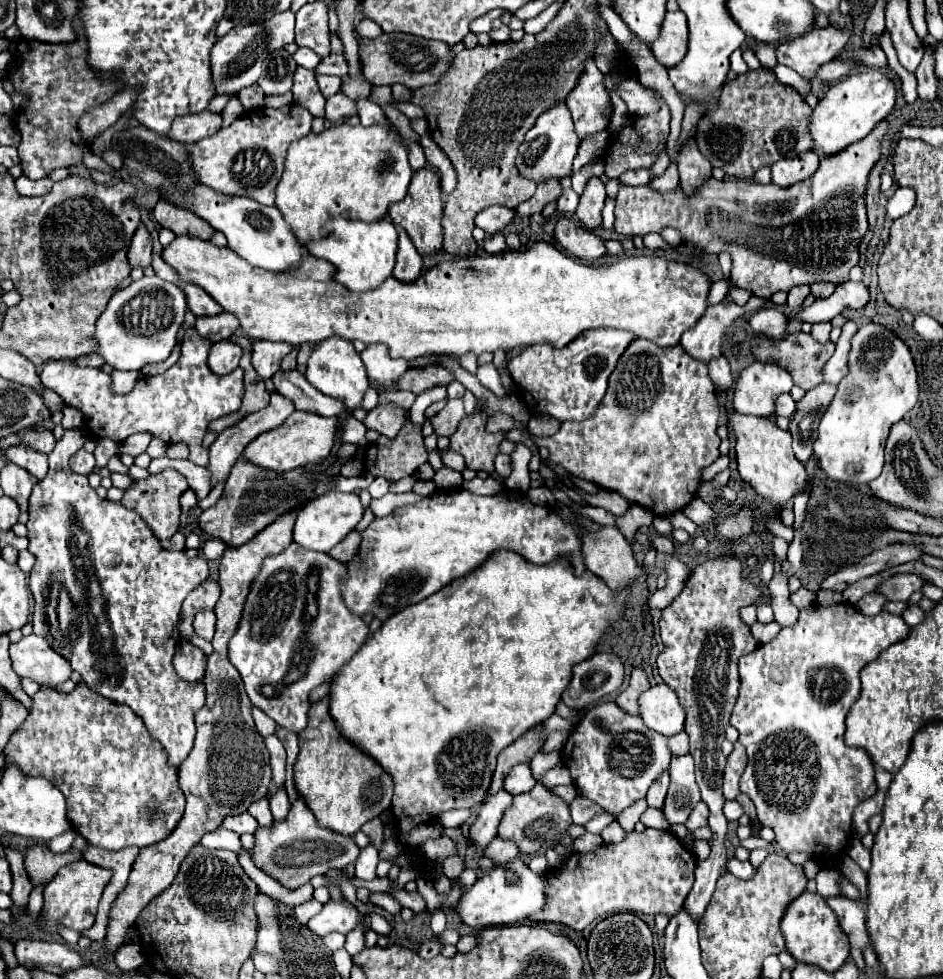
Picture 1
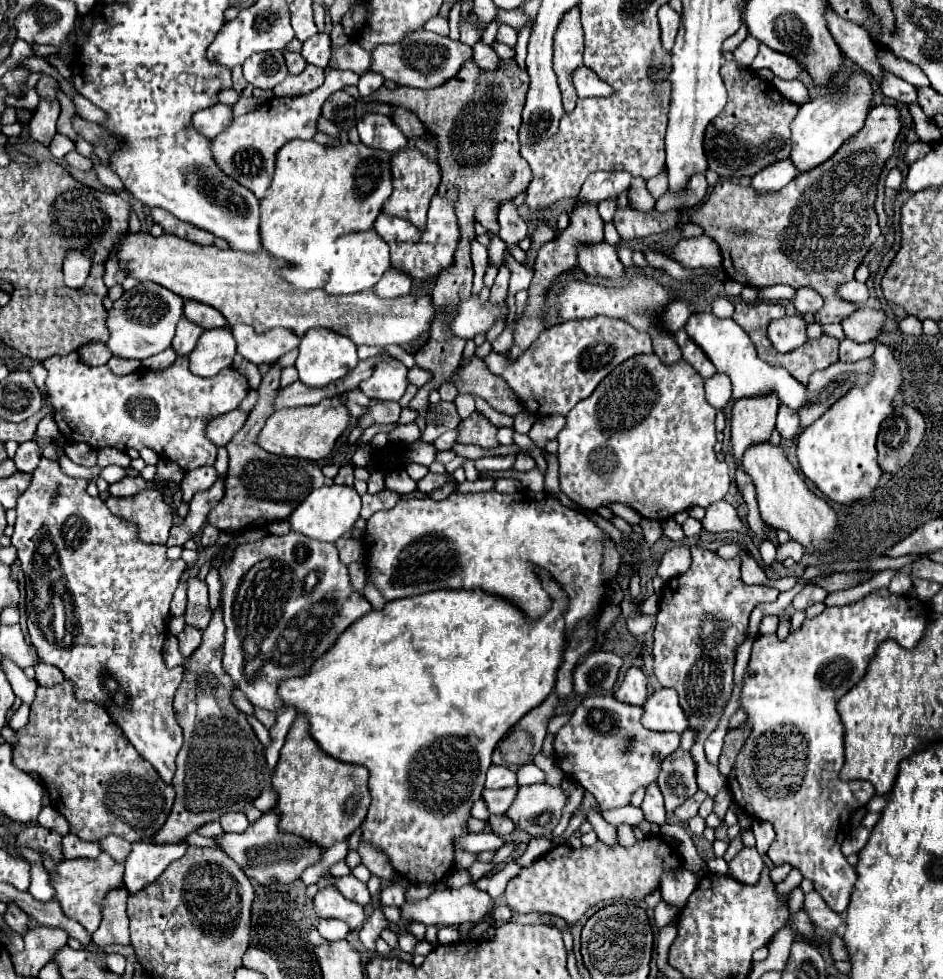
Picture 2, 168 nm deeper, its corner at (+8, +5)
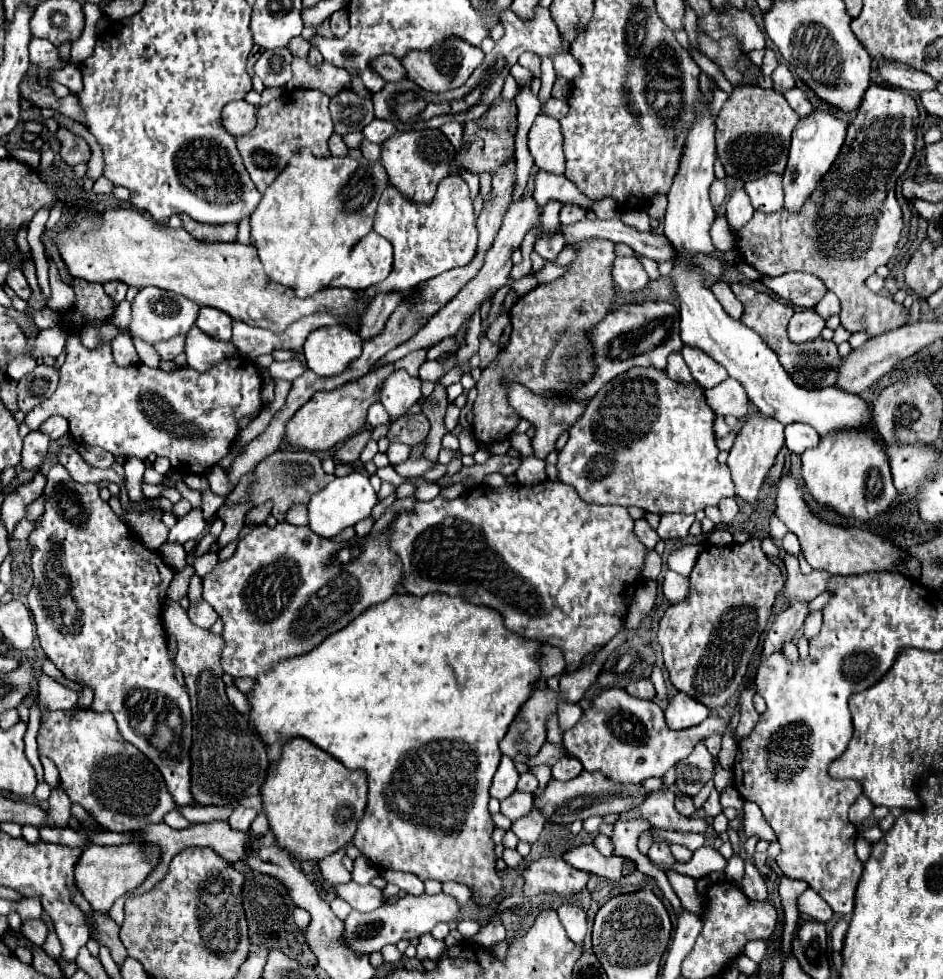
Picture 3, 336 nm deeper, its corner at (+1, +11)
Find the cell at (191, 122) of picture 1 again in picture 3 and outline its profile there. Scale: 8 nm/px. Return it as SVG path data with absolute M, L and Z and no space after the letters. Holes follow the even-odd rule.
M247 101L227 103L221 111L221 125L231 135L245 135L255 127L255 123L257 123L257 109Z

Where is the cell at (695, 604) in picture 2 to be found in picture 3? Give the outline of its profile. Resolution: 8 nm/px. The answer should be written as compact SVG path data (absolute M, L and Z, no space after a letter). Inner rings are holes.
M749 539L747 543L731 543L723 549L705 545L695 569L689 575L687 597L683 601L673 603L659 621L657 641L663 649L663 659L671 683L709 709L727 705L727 701L741 687L741 681L753 659L753 651L767 629L771 607L781 589L781 569L765 557L765 553L761 551L761 539Z

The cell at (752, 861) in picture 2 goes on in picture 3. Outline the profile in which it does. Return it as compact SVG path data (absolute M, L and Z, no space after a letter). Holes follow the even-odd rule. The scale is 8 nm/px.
M733 855L725 867L725 875L729 881L735 881L737 885L741 883L743 879L743 873L745 873L745 865L743 865L743 859L739 855Z

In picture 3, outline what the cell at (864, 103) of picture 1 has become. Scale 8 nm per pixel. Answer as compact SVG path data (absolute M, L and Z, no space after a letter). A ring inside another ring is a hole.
M813 109L811 115L799 119L799 123L793 129L791 135L791 149L789 149L789 163L783 173L783 191L785 191L785 209L799 211L805 199L811 195L815 185L821 181L821 177L829 171L833 165L845 135L847 135L849 121L839 119L829 109Z

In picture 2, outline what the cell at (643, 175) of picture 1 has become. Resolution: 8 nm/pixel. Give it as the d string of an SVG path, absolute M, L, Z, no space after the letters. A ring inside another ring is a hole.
M612 171L612 173L592 173L586 183L582 185L580 195L576 197L576 203L600 203L604 199L616 199L622 191L630 187L632 175L626 171Z

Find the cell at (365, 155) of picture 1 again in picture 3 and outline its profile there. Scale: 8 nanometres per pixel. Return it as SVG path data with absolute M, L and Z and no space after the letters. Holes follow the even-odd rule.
M299 147L297 153L293 153L291 163L267 187L259 207L251 217L251 239L257 245L259 259L271 285L279 291L293 287L299 297L307 297L327 287L335 277L357 277L355 243L373 229L375 209L385 187L389 187L389 175L381 161L373 163L365 157L353 159L349 155L317 157L311 151L305 151L305 147Z

